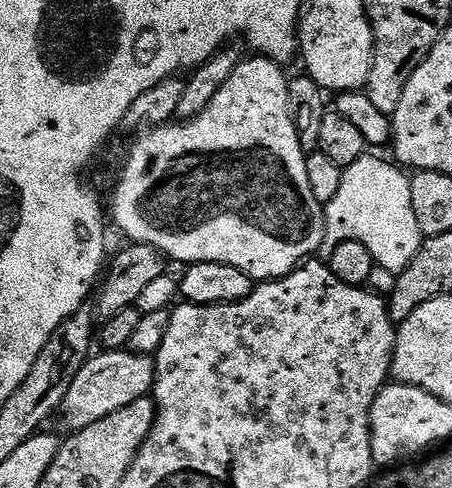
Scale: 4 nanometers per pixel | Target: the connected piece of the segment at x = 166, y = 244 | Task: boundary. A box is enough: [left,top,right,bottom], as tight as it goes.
[109,55,325,282]

